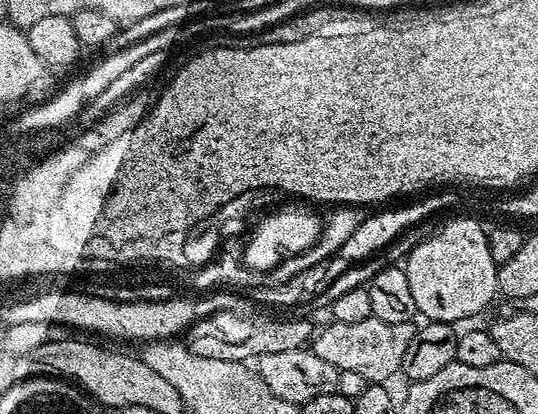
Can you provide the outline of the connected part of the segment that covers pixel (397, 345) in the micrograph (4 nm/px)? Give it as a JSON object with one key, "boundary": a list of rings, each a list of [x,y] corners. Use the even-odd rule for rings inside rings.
{"boundary":[[[371,317],[356,324],[340,324],[331,321],[317,331],[312,338],[312,348],[316,356],[328,360],[338,371],[347,370],[364,376],[369,384],[386,384],[389,378],[402,369],[404,352],[408,352],[408,340],[412,340],[416,329],[414,322],[404,324],[384,324],[384,320]]]}

